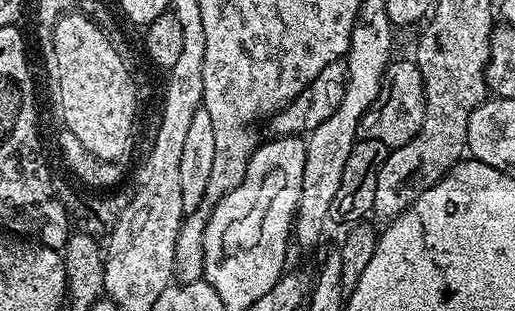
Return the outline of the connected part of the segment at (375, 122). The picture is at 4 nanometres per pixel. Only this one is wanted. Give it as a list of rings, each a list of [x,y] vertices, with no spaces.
[[[411,58],[398,59],[389,62],[384,76],[380,79],[378,97],[364,112],[356,130],[359,138],[377,139],[385,143],[389,149],[406,145],[406,141],[416,136],[418,129],[422,129],[422,117],[424,116],[422,73]]]

